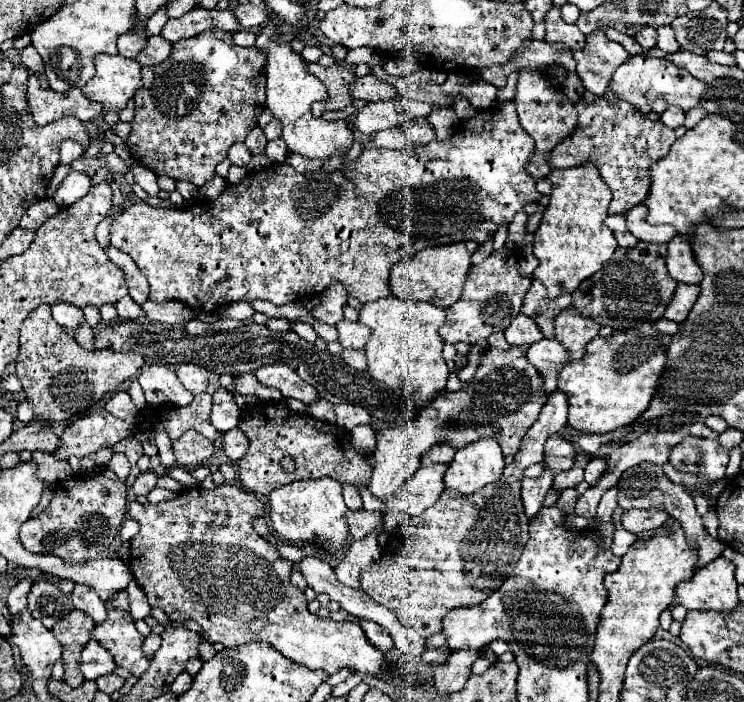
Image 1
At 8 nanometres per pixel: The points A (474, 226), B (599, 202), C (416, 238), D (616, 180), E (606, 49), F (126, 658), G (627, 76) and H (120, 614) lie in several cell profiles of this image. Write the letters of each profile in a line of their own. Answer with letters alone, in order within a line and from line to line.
A C
B
D
E
F H
G

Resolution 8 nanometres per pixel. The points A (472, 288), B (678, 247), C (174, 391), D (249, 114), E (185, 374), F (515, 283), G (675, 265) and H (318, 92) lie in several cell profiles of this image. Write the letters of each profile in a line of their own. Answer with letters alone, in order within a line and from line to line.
A F
B G
C
D
E
H

